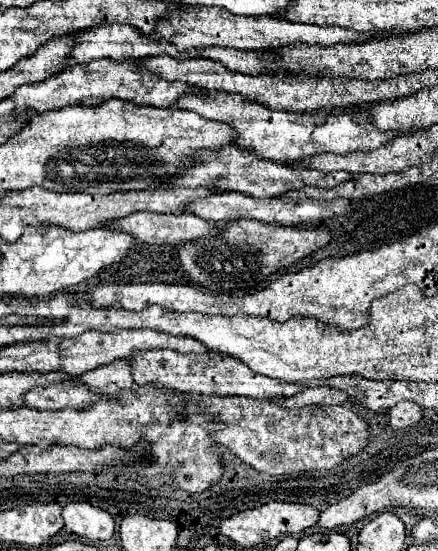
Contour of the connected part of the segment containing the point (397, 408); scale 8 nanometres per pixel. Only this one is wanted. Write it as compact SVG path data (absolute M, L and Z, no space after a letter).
M409 400L395 404L393 408L387 410L389 416L389 424L391 426L399 426L399 428L407 428L413 426L415 422L421 420L421 408Z

